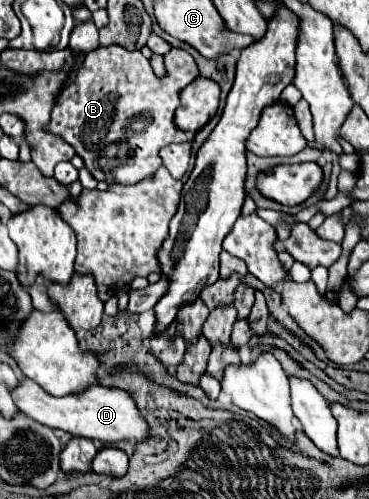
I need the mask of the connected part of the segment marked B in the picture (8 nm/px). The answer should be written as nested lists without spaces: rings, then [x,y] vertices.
[[[106,46],[90,52],[80,66],[74,82],[62,90],[62,96],[52,110],[52,118],[46,130],[54,136],[64,138],[84,160],[84,166],[98,182],[138,184],[140,180],[154,176],[154,172],[162,166],[162,160],[158,156],[160,148],[174,142],[186,142],[186,134],[174,126],[174,110],[180,106],[180,92],[200,76],[194,58],[180,48],[172,48],[168,56],[164,56],[164,64],[166,76],[156,78],[152,74],[150,62],[142,56],[142,52],[130,52],[120,46]]]

